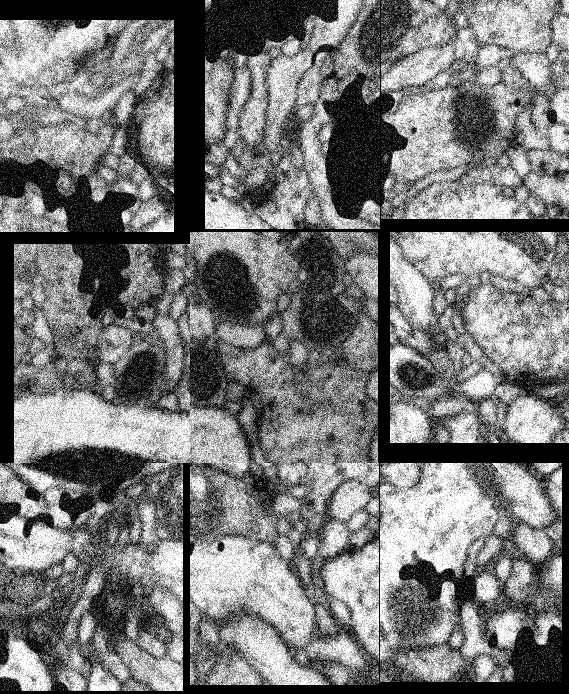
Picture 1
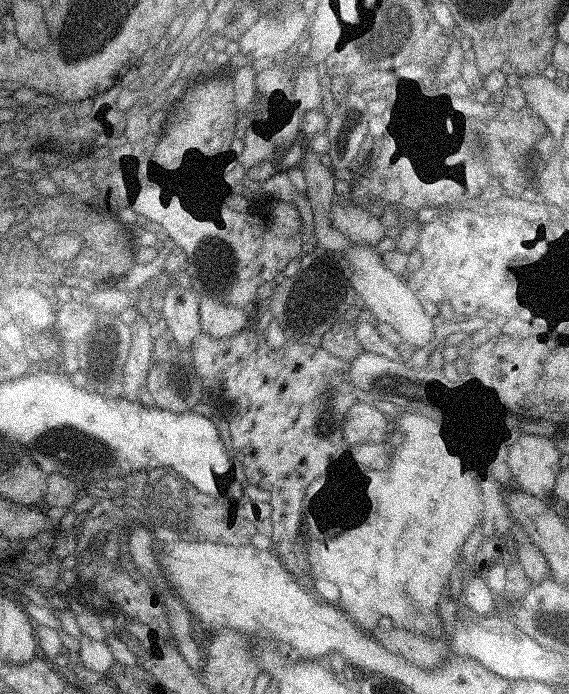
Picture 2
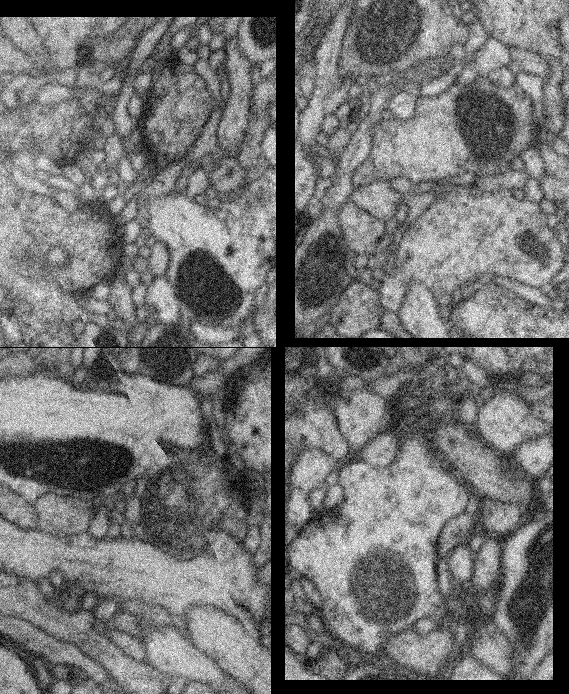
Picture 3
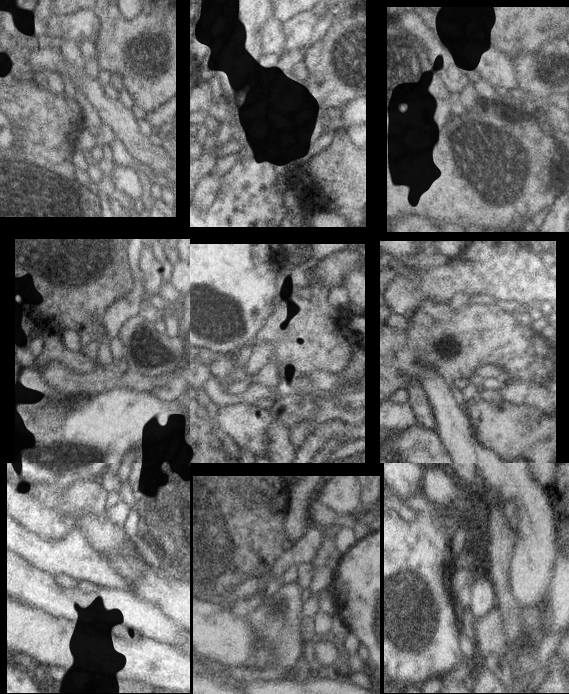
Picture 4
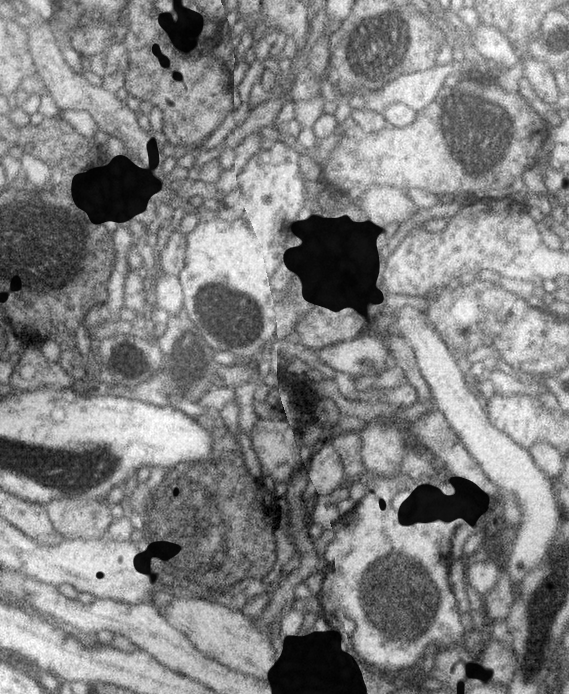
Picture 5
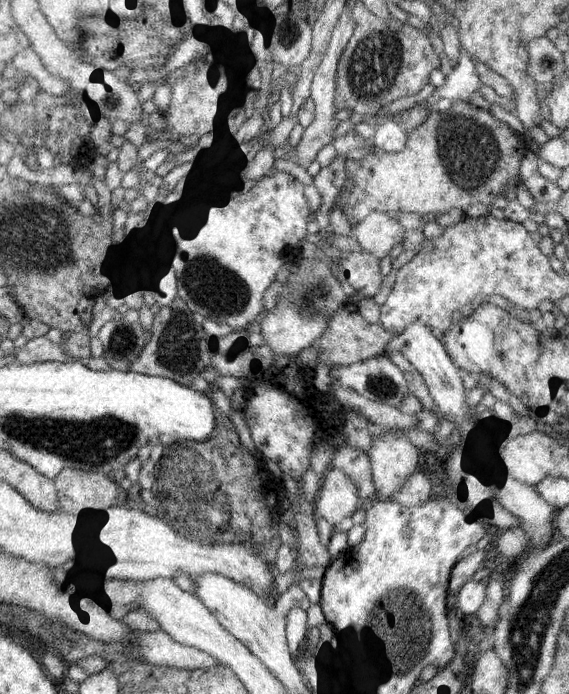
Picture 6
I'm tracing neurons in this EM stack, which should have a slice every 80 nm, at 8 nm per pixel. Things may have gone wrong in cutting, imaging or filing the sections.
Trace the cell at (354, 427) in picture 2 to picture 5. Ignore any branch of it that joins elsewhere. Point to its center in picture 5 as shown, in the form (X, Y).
(384, 452)

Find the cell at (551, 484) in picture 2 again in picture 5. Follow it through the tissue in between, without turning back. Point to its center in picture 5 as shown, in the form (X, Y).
(527, 420)

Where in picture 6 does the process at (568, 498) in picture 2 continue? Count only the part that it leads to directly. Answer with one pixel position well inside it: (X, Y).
(559, 491)

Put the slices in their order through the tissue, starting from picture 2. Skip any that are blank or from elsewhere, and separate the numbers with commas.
2, 1, 3, 6, 5, 4

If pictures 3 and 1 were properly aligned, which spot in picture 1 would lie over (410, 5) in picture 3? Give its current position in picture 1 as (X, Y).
(397, 4)

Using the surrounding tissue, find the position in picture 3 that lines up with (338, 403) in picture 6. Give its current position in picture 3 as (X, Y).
(309, 377)

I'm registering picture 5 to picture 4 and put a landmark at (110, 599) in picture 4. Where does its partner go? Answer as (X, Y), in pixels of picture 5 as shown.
(108, 608)

